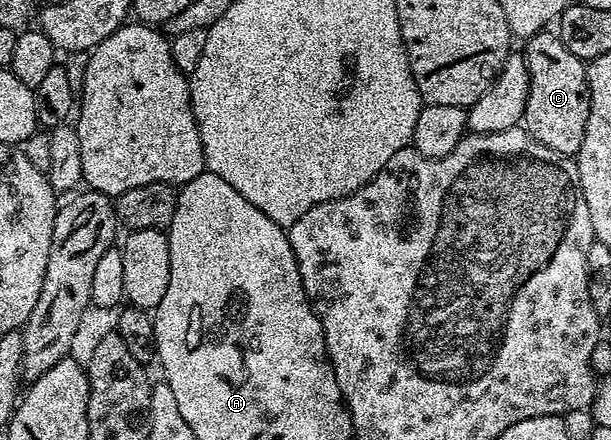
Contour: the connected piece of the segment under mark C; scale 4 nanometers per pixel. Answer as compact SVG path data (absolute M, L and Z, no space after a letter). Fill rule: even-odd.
M549 29L525 39L524 46L524 57L530 77L524 129L533 138L540 140L540 144L552 148L552 152L567 156L577 155L580 144L584 144L584 128L588 128L590 111L587 63L574 56L558 34Z

